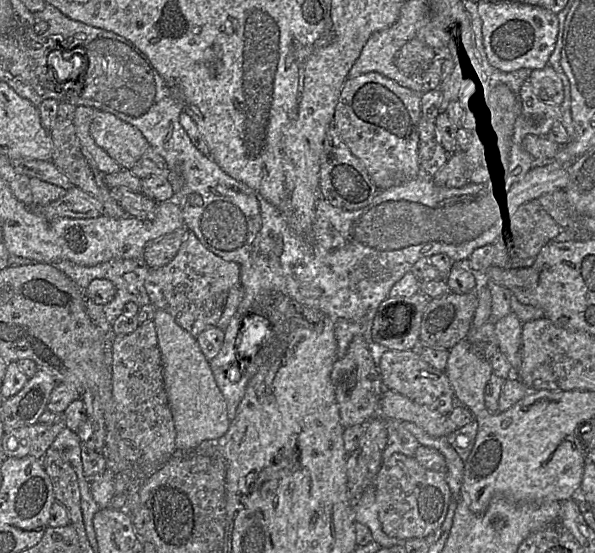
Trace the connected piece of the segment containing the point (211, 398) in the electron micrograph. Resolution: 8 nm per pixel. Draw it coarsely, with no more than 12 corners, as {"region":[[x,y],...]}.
{"region":[[152,321],[177,452],[224,440],[226,402],[196,338]]}

